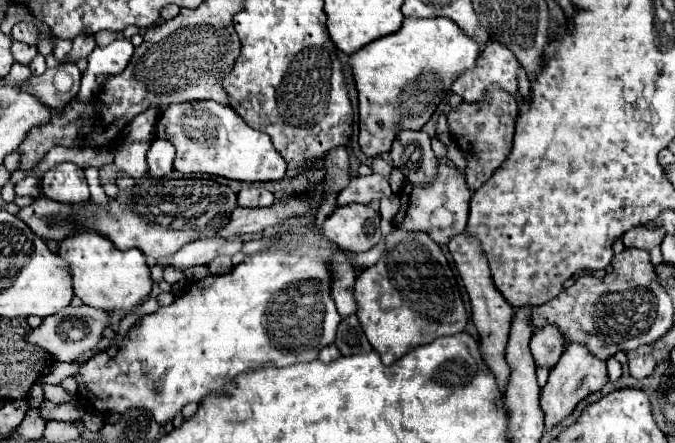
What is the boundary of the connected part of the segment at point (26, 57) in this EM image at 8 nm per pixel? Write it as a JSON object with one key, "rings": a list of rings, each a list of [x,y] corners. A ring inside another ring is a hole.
{"rings":[[[13,42],[11,44],[11,52],[13,52],[13,58],[21,64],[29,64],[35,56],[37,56],[37,48],[31,46],[31,44],[25,44],[25,42]]]}

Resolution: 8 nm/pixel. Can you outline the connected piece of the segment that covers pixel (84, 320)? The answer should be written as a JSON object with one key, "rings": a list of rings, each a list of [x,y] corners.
{"rings":[[[85,304],[79,308],[69,306],[63,316],[65,316],[65,320],[61,320],[61,312],[57,312],[53,316],[45,318],[37,328],[31,328],[25,334],[25,340],[29,344],[43,348],[45,352],[49,352],[59,362],[77,362],[81,358],[87,358],[91,354],[93,346],[97,346],[97,342],[101,340],[101,334],[107,328],[109,316],[103,310],[97,310],[97,308],[91,308]]]}

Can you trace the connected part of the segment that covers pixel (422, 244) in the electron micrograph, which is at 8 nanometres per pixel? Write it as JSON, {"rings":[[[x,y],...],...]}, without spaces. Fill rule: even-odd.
{"rings":[[[393,228],[385,238],[385,252],[379,262],[363,270],[353,286],[357,318],[365,336],[385,366],[439,336],[459,334],[465,330],[467,312],[459,286],[439,244],[425,232],[407,232]]]}

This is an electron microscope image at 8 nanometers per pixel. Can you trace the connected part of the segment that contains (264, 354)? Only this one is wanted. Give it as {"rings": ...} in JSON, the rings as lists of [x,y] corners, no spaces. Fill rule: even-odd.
{"rings":[[[301,228],[299,234],[291,236],[283,236],[283,244],[285,246],[293,246],[293,252],[285,252],[285,250],[277,250],[277,248],[269,248],[265,252],[259,252],[259,254],[251,254],[251,256],[245,256],[245,260],[235,266],[231,272],[227,274],[221,274],[221,276],[207,276],[203,280],[197,280],[195,284],[189,286],[189,290],[185,294],[179,294],[175,298],[173,304],[165,306],[165,308],[159,308],[157,312],[153,314],[141,314],[139,316],[139,324],[135,324],[127,336],[123,338],[121,346],[119,346],[119,352],[115,358],[107,356],[107,352],[97,352],[93,354],[81,368],[79,372],[75,374],[77,378],[77,402],[85,408],[85,410],[97,410],[97,412],[119,412],[123,414],[125,410],[129,408],[145,408],[149,410],[157,422],[163,426],[165,422],[173,420],[173,416],[177,412],[181,412],[181,408],[187,404],[187,402],[201,402],[209,392],[217,392],[225,382],[229,382],[231,378],[235,378],[237,374],[241,372],[247,372],[247,370],[257,370],[257,368],[263,368],[261,364],[275,364],[277,368],[285,368],[285,366],[293,366],[297,362],[311,362],[319,356],[321,348],[329,346],[333,340],[335,340],[335,334],[337,334],[337,326],[341,322],[341,316],[333,304],[333,298],[331,298],[331,274],[329,274],[329,258],[337,252],[341,252],[337,246],[333,246],[321,232],[313,232],[313,230],[307,230],[307,228]]]}

